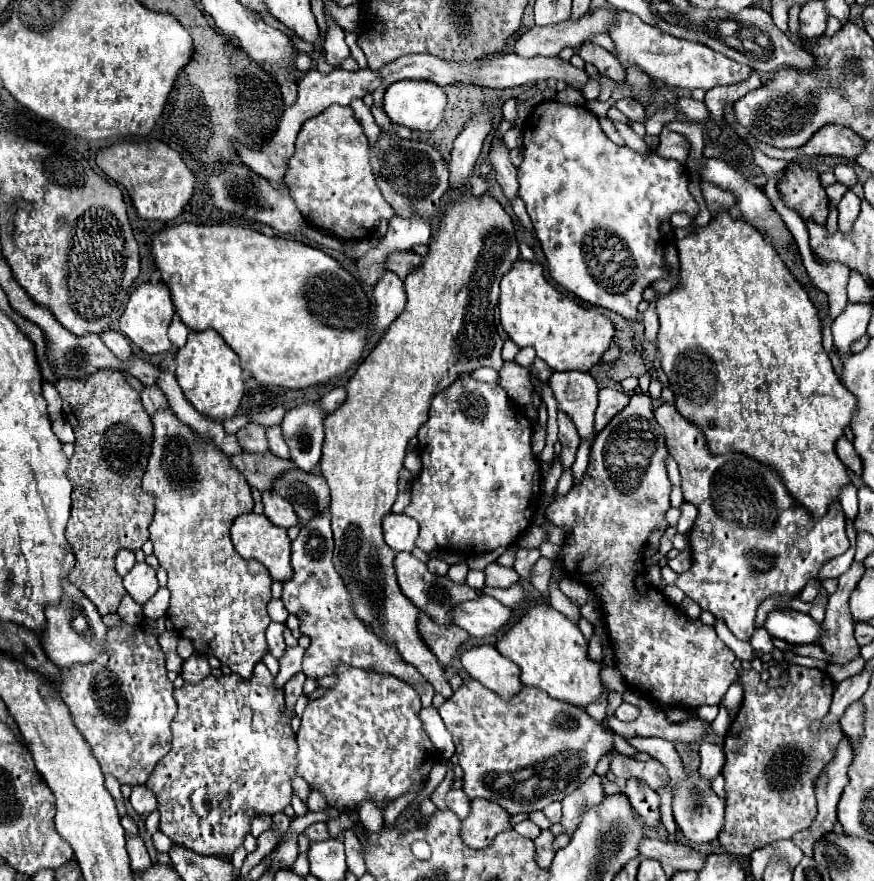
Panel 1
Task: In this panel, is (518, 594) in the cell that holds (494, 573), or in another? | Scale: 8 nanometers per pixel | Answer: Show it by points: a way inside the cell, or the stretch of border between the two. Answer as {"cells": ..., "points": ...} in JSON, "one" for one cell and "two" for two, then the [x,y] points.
{"cells":"two","points":[[486,585],[490,587],[505,589],[509,588],[509,586],[513,586],[513,584],[519,583]]}

